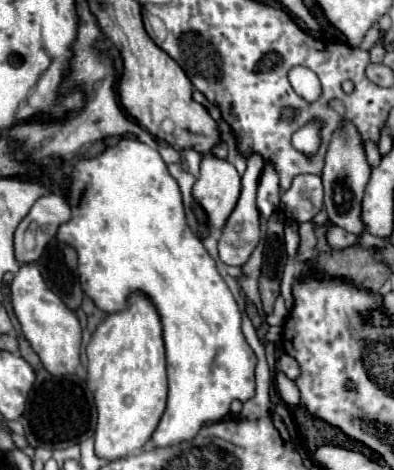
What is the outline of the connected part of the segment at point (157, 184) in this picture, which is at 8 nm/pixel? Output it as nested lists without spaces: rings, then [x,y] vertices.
[[[121,139],[121,151],[103,151],[95,159],[79,159],[71,173],[69,187],[71,219],[61,225],[57,239],[69,243],[79,255],[81,289],[93,303],[105,311],[121,311],[131,291],[145,293],[157,307],[163,323],[167,351],[167,409],[151,437],[157,449],[193,441],[207,421],[219,421],[229,413],[231,401],[249,401],[255,395],[257,357],[247,345],[241,331],[241,311],[227,283],[217,271],[215,261],[203,247],[201,239],[189,229],[181,203],[177,181],[169,175],[161,155],[137,139]]]

